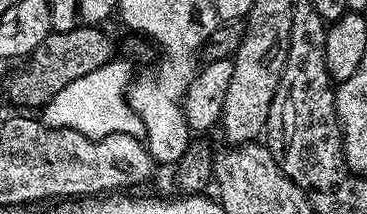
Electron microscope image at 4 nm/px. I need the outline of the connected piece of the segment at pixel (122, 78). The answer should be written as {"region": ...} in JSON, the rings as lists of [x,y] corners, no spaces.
{"region":[[[109,61],[102,68],[92,69],[92,73],[84,73],[84,77],[76,77],[72,85],[64,85],[64,89],[41,108],[40,118],[48,127],[67,127],[93,139],[112,133],[141,136],[142,118],[130,108],[128,98],[131,82],[128,64]]]}

